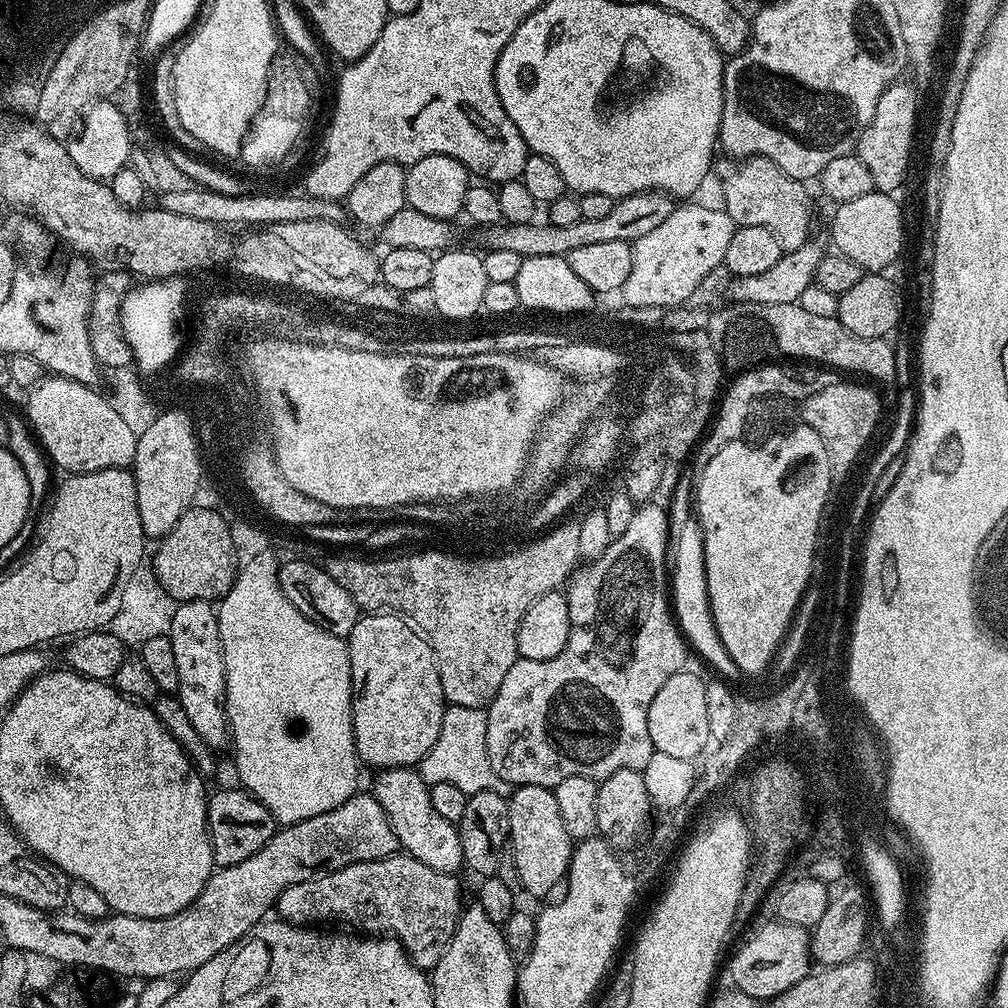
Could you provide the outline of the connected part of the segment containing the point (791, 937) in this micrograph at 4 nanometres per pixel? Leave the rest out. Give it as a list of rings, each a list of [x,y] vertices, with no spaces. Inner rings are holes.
[[[773,922],[774,924],[764,924],[736,953],[733,951],[732,965],[728,972],[732,975],[735,991],[745,992],[757,1002],[767,1002],[776,996],[781,996],[790,986],[802,982],[804,976],[809,975],[810,967],[810,932],[807,927],[786,924],[783,922]]]

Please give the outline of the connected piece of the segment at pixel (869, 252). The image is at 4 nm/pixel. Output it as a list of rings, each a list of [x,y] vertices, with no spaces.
[[[873,190],[870,194],[862,194],[862,198],[854,198],[854,202],[846,202],[845,204],[839,205],[839,207],[835,209],[836,213],[832,216],[832,240],[836,243],[835,251],[839,253],[839,255],[850,258],[850,262],[858,262],[858,266],[860,268],[863,268],[872,274],[879,273],[881,269],[890,266],[891,263],[894,263],[895,260],[902,255],[906,247],[904,236],[904,213],[902,211],[901,201],[898,202],[896,199],[897,197],[895,195]]]

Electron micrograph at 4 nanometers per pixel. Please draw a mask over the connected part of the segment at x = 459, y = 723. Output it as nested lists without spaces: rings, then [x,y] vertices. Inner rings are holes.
[[[457,704],[445,707],[438,740],[418,765],[418,773],[428,787],[447,782],[468,795],[492,791],[505,798],[511,797],[514,791],[513,785],[494,773],[486,754],[487,721],[488,713],[484,708]]]

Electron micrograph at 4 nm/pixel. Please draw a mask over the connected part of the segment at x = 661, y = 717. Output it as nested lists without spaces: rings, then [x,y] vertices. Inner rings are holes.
[[[681,670],[674,674],[674,678],[667,680],[662,690],[658,690],[654,702],[650,702],[648,725],[650,742],[655,751],[692,762],[696,755],[699,757],[709,747],[707,744],[712,736],[712,718],[708,714],[710,695],[706,692],[705,677],[695,676],[688,671]]]

